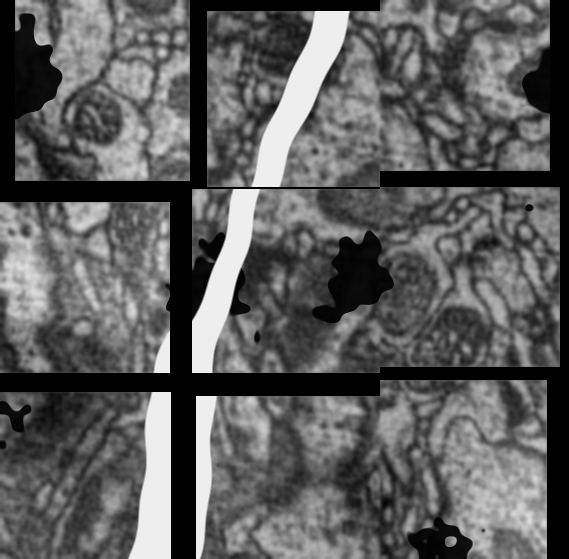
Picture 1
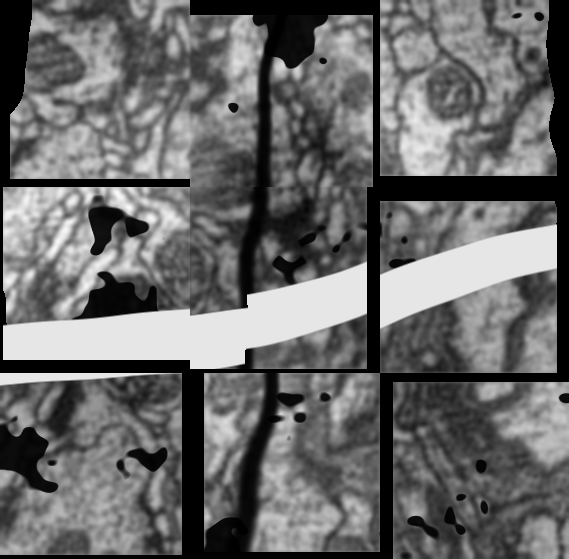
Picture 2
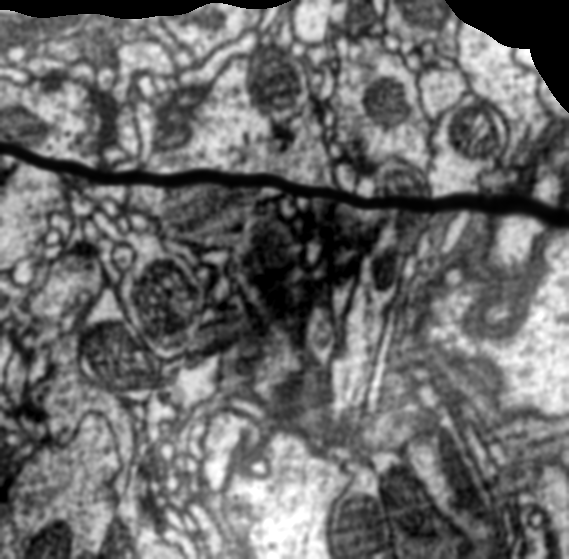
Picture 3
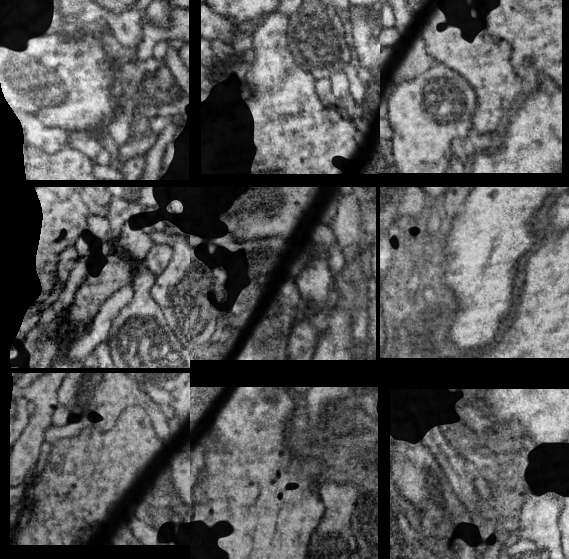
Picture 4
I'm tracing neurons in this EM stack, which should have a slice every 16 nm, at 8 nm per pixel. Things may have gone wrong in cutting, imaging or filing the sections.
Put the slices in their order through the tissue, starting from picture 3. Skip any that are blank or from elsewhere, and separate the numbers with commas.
3, 1, 2, 4

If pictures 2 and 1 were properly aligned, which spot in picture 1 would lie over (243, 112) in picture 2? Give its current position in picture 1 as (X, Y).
(364, 132)

